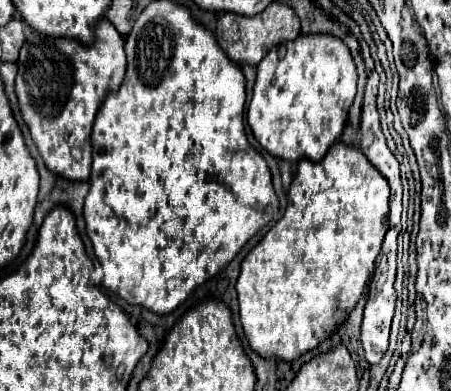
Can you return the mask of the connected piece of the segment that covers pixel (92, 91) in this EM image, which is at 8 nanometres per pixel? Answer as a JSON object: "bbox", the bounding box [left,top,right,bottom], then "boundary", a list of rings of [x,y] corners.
{"bbox":[16,19,126,181],"boundary":[[[100,19],[96,25],[94,41],[90,45],[82,45],[74,39],[52,39],[40,33],[34,33],[20,49],[18,59],[18,77],[16,77],[16,95],[20,103],[22,117],[30,129],[30,135],[46,163],[46,167],[66,179],[86,181],[90,177],[92,167],[92,143],[90,133],[96,119],[96,113],[110,91],[116,91],[122,83],[126,72],[126,53],[124,39],[110,25],[110,21]]]}

